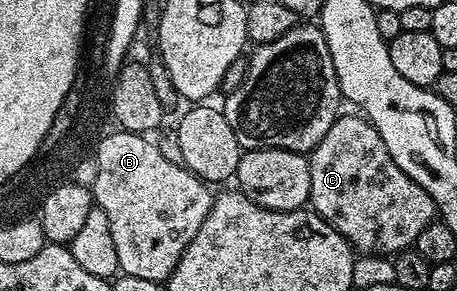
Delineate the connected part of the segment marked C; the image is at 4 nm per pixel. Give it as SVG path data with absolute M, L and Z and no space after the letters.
M363 114L340 115L332 119L326 137L322 137L320 144L307 156L310 169L310 200L311 210L323 217L327 223L357 252L366 255L395 256L397 253L407 251L416 242L416 238L427 226L437 218L436 202L390 157L390 149L386 149L386 141L374 129L374 125L364 118Z

